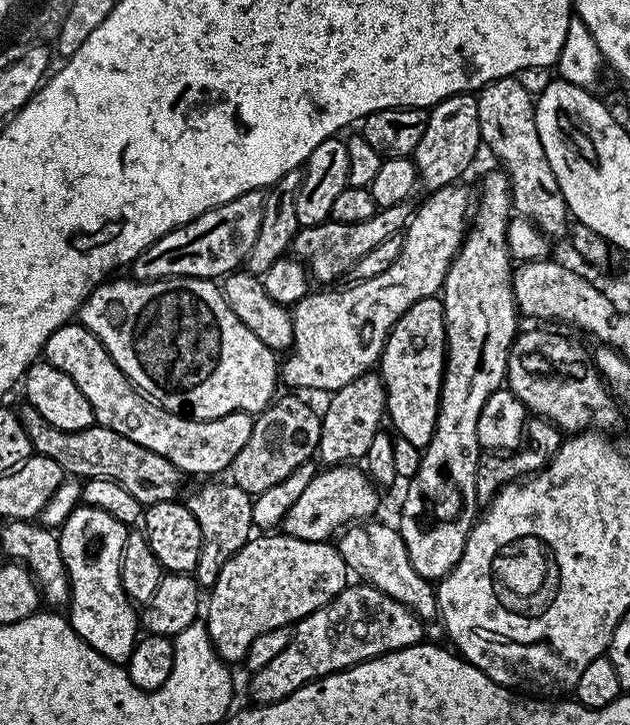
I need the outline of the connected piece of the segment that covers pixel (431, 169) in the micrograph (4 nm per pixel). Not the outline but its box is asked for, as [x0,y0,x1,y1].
[411,94,482,190]

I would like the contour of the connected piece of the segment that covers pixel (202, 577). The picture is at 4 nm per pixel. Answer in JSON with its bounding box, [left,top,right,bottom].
[186,482,254,590]

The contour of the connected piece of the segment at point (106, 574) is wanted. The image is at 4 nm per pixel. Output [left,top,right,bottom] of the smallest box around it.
[58,503,142,666]

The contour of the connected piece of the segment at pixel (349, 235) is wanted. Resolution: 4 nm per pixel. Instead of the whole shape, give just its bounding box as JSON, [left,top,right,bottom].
[291,202,414,285]

